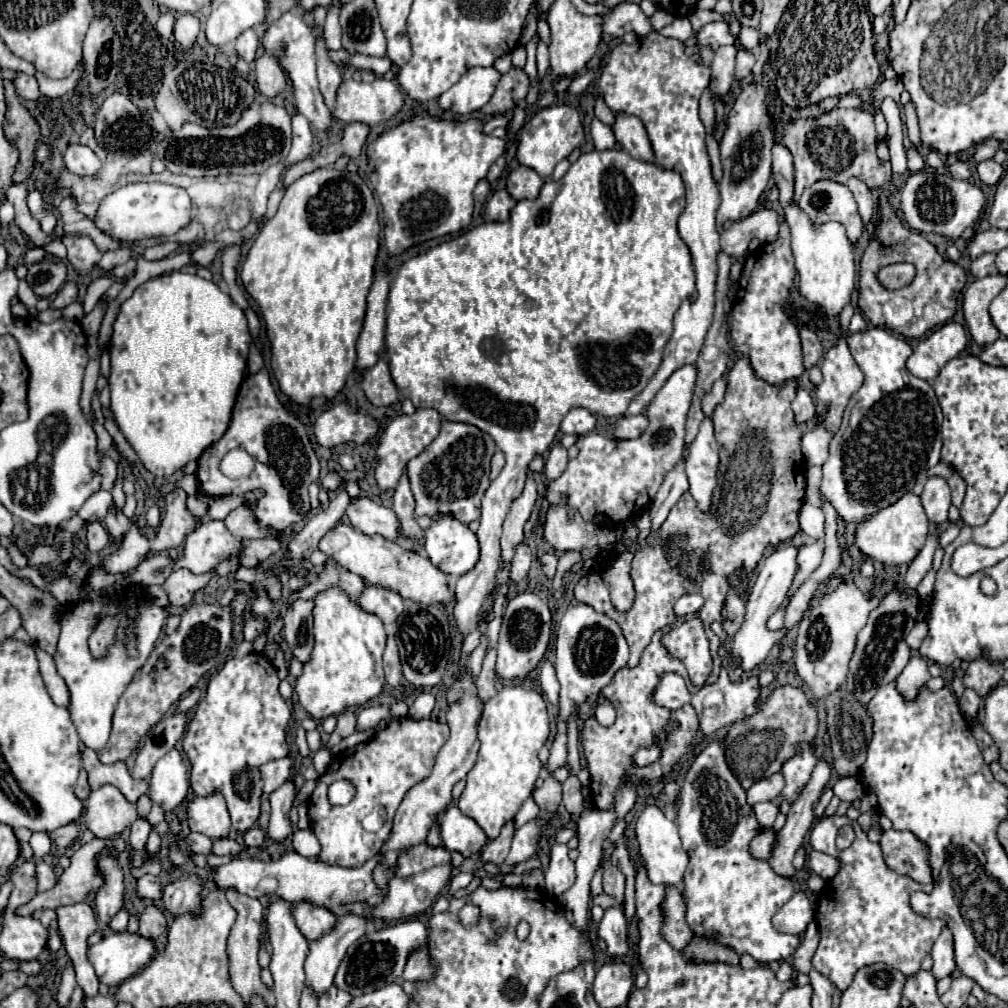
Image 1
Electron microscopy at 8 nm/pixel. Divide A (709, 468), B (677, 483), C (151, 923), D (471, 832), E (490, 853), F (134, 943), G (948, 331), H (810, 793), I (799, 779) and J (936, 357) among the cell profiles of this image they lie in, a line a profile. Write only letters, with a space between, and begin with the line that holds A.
A
B
C
D
E
F
G J
H
I

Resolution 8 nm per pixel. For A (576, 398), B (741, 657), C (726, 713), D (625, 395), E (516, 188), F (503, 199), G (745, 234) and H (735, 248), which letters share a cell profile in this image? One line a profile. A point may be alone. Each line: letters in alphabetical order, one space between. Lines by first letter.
A D
B
C
E
F
G H

